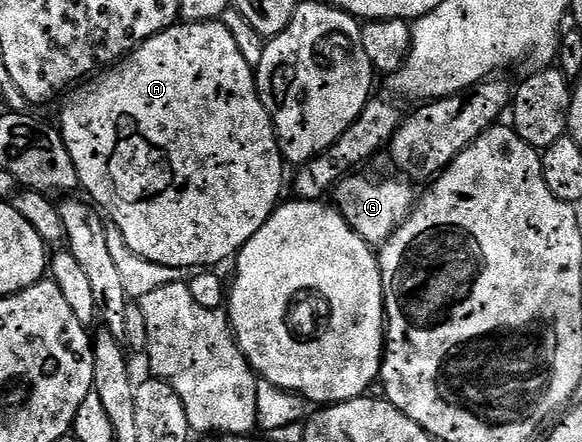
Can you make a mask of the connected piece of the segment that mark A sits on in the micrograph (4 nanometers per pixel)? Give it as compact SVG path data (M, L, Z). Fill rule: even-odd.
M204 20L194 24L178 22L172 28L164 28L159 34L147 38L108 70L74 87L68 96L69 101L61 108L59 127L63 142L71 154L71 162L75 162L80 187L85 187L89 191L88 199L95 202L96 207L112 224L119 226L123 238L127 238L127 246L131 246L135 254L159 266L197 267L205 270L210 266L217 266L213 264L223 263L228 256L229 259L236 257L241 247L261 229L263 222L267 222L269 215L277 209L282 199L281 183L285 180L287 164L281 155L281 147L277 145L277 135L271 118L263 106L261 95L257 92L254 65L249 64L247 58L243 58L243 50L239 50L235 38L231 38L231 30L227 30L225 24L216 20Z

